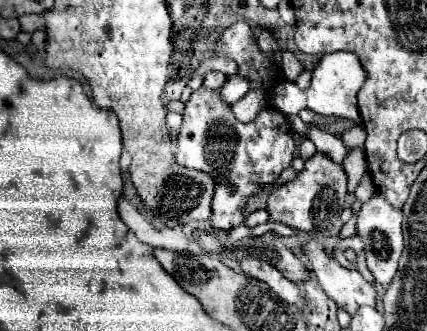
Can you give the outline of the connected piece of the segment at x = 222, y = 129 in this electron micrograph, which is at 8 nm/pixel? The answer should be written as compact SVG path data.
M199 88L191 94L189 102L183 110L183 124L177 134L177 148L175 148L175 162L179 162L185 168L207 172L215 180L215 194L211 200L211 228L213 230L231 230L235 226L241 226L245 222L245 206L247 198L257 194L259 190L275 184L279 180L279 174L291 166L293 158L297 156L297 140L289 126L289 120L285 114L275 110L261 110L253 122L239 122L233 112L231 104L223 102L221 88L209 90Z

